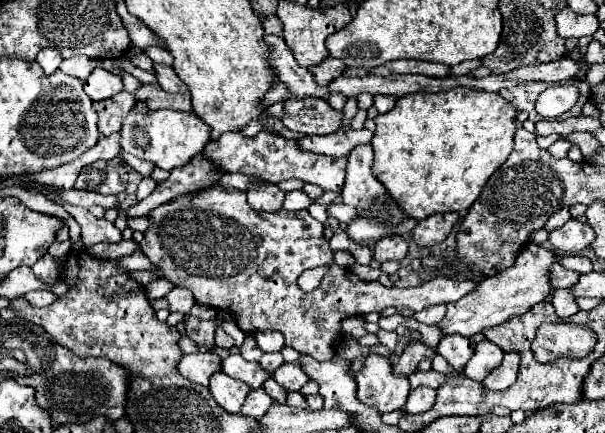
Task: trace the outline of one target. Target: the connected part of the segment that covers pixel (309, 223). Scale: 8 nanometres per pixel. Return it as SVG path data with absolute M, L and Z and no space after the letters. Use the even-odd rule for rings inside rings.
M215 185L197 193L179 195L173 201L151 209L147 217L149 229L145 231L145 237L139 243L139 247L151 259L151 263L161 269L165 279L169 279L173 285L189 289L195 295L195 301L201 305L235 313L237 325L245 335L255 335L255 331L263 329L281 331L285 335L285 345L297 349L299 353L311 355L317 361L327 361L333 357L333 341L341 335L341 321L347 317L383 311L385 307L409 307L417 313L429 305L459 301L461 297L469 295L471 289L477 289L477 283L471 279L457 281L445 277L431 279L415 289L389 289L377 281L361 281L351 269L333 263L333 253L329 249L327 239L323 237L323 225L317 219L313 219L309 211L255 211L249 207L245 191L233 187ZM321 265L329 267L329 271L321 279L321 285L311 293L301 291L297 285L297 277L305 269L315 269Z

